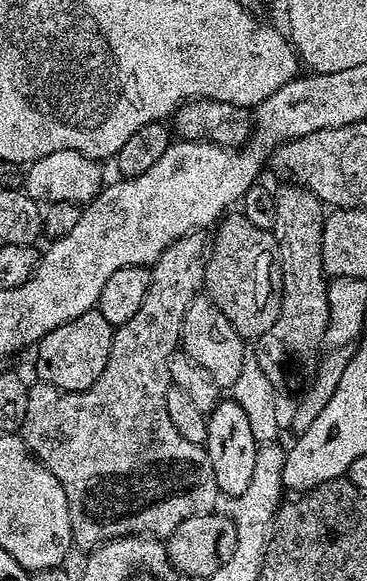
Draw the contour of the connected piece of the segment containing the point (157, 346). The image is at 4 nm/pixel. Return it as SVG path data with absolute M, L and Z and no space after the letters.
M198 232L185 234L180 240L168 244L168 248L164 248L164 252L160 252L154 265L149 267L148 296L144 296L144 304L140 304L136 316L132 316L132 320L128 320L128 324L115 329L112 352L108 356L108 368L104 368L104 372L100 372L100 380L96 380L96 384L92 384L92 388L80 392L68 392L67 390L58 390L47 382L38 382L30 386L28 412L24 412L24 424L20 431L20 437L26 443L30 453L48 468L48 472L52 472L52 476L56 476L56 480L60 480L60 488L64 488L64 496L68 500L68 512L74 537L73 545L77 549L79 546L83 552L89 552L96 546L103 546L105 542L111 542L114 538L123 538L129 534L169 536L177 526L184 524L184 520L188 520L188 516L204 516L215 513L217 506L214 505L217 504L218 498L220 502L220 491L216 484L216 476L212 472L212 460L208 460L205 446L197 446L192 444L192 440L184 440L184 436L180 436L180 432L176 432L176 427L168 417L168 388L172 384L170 361L182 341L184 312L188 312L188 304L192 304L192 300L199 297L206 276L208 242L202 237L203 235Z

